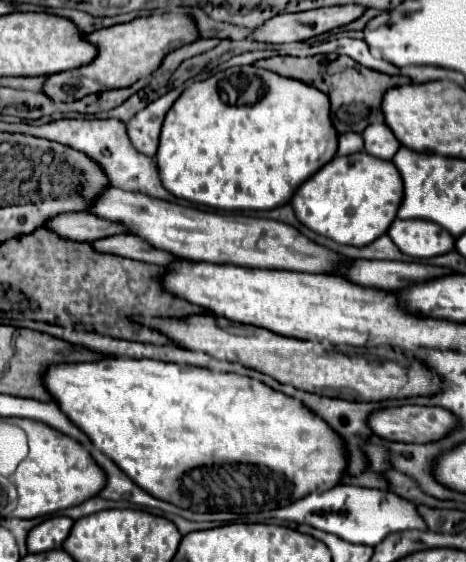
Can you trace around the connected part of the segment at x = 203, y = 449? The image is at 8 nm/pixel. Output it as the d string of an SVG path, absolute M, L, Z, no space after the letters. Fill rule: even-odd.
M118 357L118 359L104 359L94 363L74 363L74 365L52 365L48 373L44 375L44 383L54 397L54 401L60 405L60 409L92 439L92 443L106 453L136 485L140 485L144 491L154 495L156 499L168 501L176 507L196 511L196 513L216 513L216 511L232 511L232 513L258 513L258 511L270 511L278 507L286 507L290 503L296 503L298 499L310 495L310 493L324 493L332 489L348 467L348 453L346 443L338 433L332 433L316 413L308 413L300 401L294 397L288 397L266 383L250 377L242 377L236 373L216 373L210 369L200 369L192 365L176 365L176 363L164 363L154 359L130 359L130 357Z

